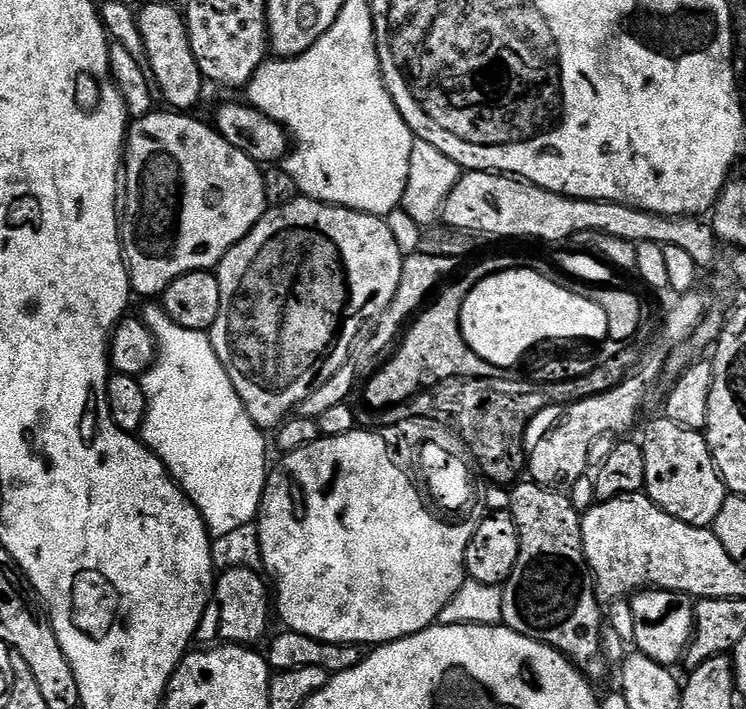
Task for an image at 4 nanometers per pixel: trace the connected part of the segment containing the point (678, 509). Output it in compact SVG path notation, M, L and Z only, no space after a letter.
M657 418L645 426L642 447L646 458L646 495L666 514L690 526L707 528L715 525L730 493L716 469L707 439L700 432Z

